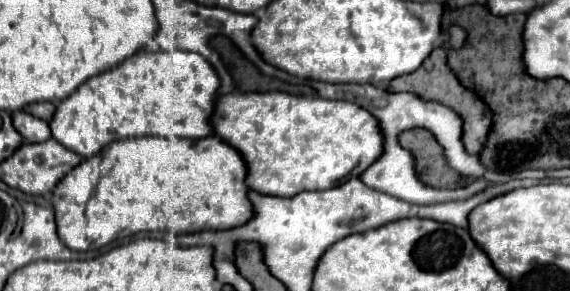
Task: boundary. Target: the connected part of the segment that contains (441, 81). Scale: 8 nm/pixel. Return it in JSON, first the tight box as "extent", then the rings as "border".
{"extent":[387,46,491,154],"border":[[[435,46],[433,54],[411,74],[405,74],[405,76],[399,76],[395,80],[391,80],[391,84],[387,86],[387,92],[411,92],[411,94],[417,94],[419,98],[423,100],[433,100],[433,102],[439,102],[443,106],[449,106],[451,110],[455,110],[461,120],[463,120],[463,146],[469,154],[477,154],[481,152],[481,146],[485,144],[485,138],[491,130],[491,110],[485,106],[483,100],[479,100],[475,96],[473,90],[469,88],[463,88],[459,82],[457,82],[457,76],[449,70],[449,66],[445,64],[445,50],[441,46]]]}

